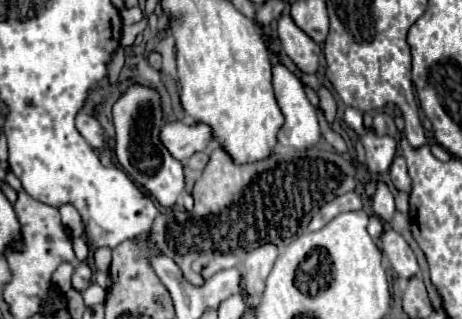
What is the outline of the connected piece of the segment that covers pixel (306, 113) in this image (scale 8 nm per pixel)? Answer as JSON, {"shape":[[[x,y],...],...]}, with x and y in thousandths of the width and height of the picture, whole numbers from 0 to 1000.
{"shape":[[[597,194],[589,207],[589,257],[602,332],[619,370],[602,445],[610,458],[636,464],[675,464],[697,433],[684,345],[667,320],[654,257],[610,201]]]}

